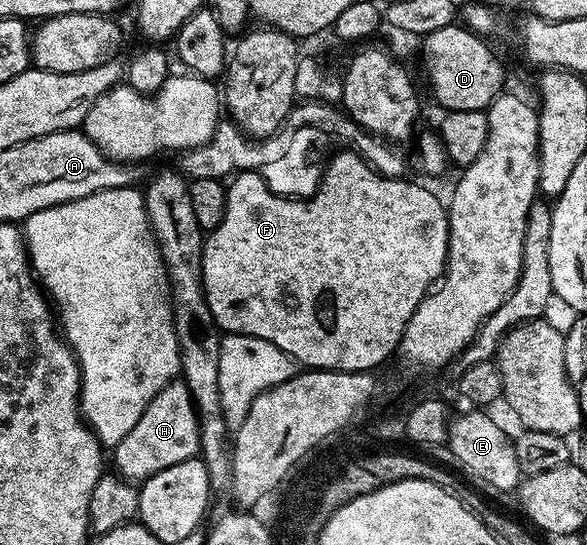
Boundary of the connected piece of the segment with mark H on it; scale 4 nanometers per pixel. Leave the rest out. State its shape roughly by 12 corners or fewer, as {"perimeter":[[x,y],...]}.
{"perimeter":[[170,381],[113,446],[132,483],[199,457],[199,410]]}

